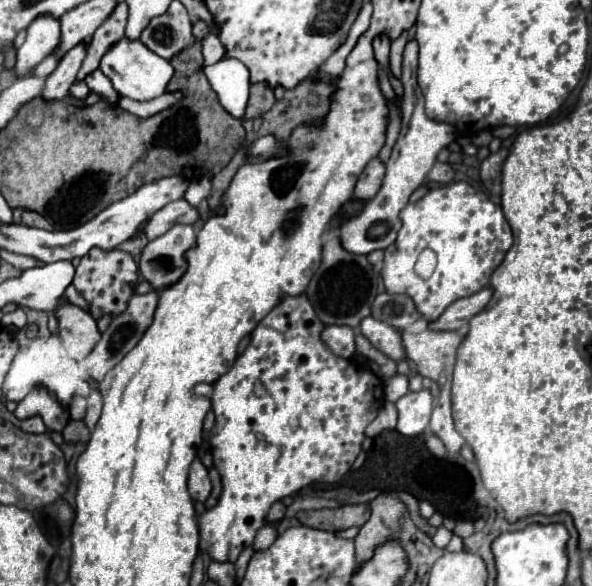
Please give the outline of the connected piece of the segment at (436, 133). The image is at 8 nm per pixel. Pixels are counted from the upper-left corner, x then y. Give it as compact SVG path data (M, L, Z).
M409 40L405 46L405 52L403 52L403 74L401 74L401 82L403 82L401 134L397 138L397 142L393 146L393 154L387 162L387 174L385 174L383 186L377 192L377 196L373 200L369 200L357 216L349 218L339 228L341 246L351 254L369 254L373 250L385 250L389 244L393 244L393 240L397 238L397 232L401 228L399 212L409 202L409 196L427 178L431 166L437 160L439 150L449 146L455 140L455 130L451 124L441 124L441 122L429 120L425 114L423 94L417 86L417 52L419 52L417 40Z

